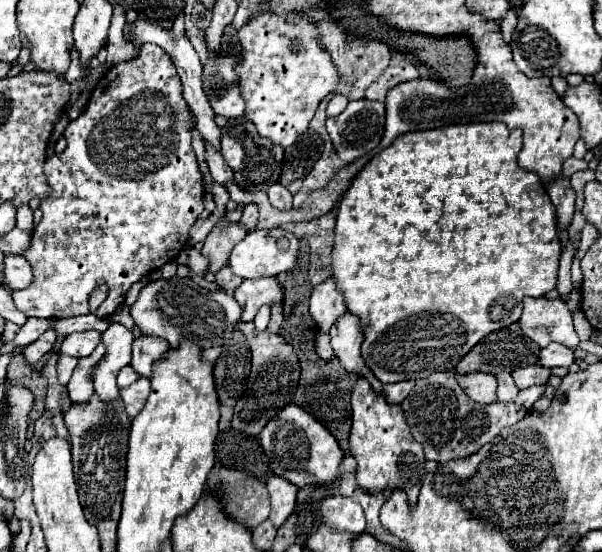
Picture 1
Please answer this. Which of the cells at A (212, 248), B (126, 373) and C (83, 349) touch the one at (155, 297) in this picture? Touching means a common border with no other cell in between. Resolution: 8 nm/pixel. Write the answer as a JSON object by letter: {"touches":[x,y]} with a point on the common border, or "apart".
{"A":"apart","B":"apart","C":"apart"}

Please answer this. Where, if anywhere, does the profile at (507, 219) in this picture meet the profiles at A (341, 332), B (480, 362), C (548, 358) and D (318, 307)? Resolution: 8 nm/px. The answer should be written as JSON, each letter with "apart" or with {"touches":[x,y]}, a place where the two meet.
{"A":{"touches":[361,344]},"B":{"touches":[481,340]},"C":"apart","D":{"touches":[340,291]}}

